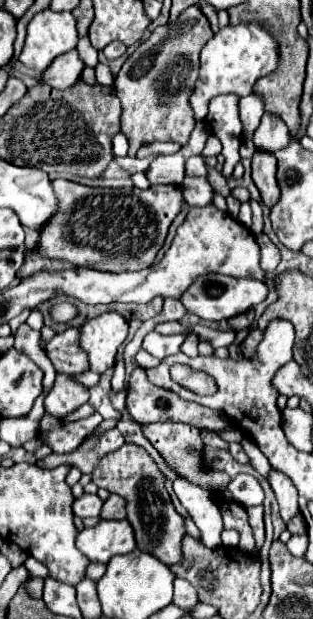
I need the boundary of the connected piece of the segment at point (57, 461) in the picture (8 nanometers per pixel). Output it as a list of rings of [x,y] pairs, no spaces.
[[[116,427],[108,429],[100,435],[90,433],[76,451],[72,451],[68,455],[52,453],[52,455],[36,461],[36,465],[42,469],[54,469],[58,465],[70,465],[70,467],[78,467],[82,473],[90,473],[102,455],[118,449],[122,443],[124,443],[124,437]]]

